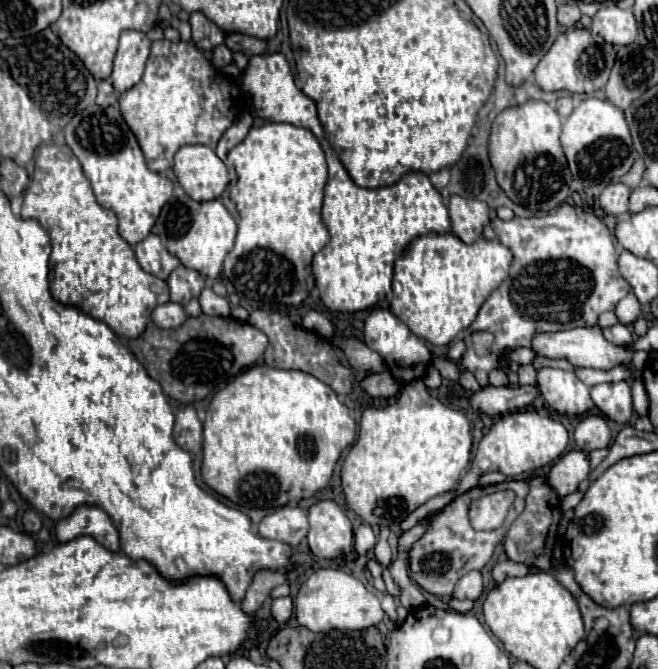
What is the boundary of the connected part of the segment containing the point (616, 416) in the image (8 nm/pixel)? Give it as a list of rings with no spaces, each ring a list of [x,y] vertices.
[[[615,382],[615,384],[597,384],[591,388],[591,398],[595,406],[613,422],[627,424],[633,414],[633,400],[629,384]]]

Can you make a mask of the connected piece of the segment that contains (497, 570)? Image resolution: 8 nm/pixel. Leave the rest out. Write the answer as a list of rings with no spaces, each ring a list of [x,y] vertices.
[[[503,560],[493,566],[495,582],[503,582],[509,576],[525,576],[525,574],[527,574],[527,566],[521,566],[519,562],[513,562],[513,560]]]

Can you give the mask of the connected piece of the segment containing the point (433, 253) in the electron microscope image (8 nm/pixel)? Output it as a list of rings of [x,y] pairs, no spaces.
[[[425,234],[419,236],[407,246],[407,250],[395,262],[393,274],[393,300],[391,312],[413,330],[419,338],[427,340],[433,346],[447,346],[461,330],[465,330],[471,320],[475,320],[481,304],[487,296],[507,278],[513,254],[499,240],[479,238],[473,244],[461,242],[455,234]]]

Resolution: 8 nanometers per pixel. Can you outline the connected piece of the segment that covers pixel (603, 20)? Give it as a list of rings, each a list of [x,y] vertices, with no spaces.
[[[605,6],[593,16],[591,32],[599,34],[609,44],[631,44],[637,38],[637,24],[631,10]]]

